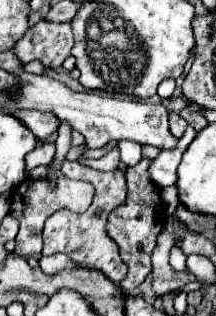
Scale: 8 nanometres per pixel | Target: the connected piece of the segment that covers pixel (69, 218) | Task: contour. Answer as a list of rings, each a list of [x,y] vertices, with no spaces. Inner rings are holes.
[[[72,161],[70,165],[62,165],[60,171],[62,171],[62,175],[66,179],[82,179],[82,181],[92,183],[96,193],[94,193],[92,205],[84,213],[74,213],[70,209],[58,209],[56,213],[52,213],[46,219],[42,255],[66,253],[70,259],[74,259],[82,267],[98,269],[98,271],[106,273],[110,279],[114,279],[114,283],[120,283],[126,277],[128,267],[126,267],[126,263],[120,257],[118,245],[106,233],[106,223],[108,223],[108,215],[116,207],[126,203],[126,181],[122,179],[122,173],[120,171],[112,171],[112,173],[96,171],[96,169],[90,169],[90,167],[86,167],[86,165],[78,163],[78,161]]]

